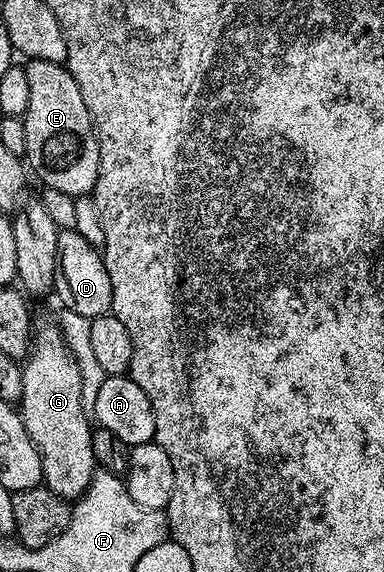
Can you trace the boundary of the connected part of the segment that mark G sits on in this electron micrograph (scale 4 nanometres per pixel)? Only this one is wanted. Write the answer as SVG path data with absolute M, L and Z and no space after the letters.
M47 323L40 331L38 328L34 332L31 354L27 356L22 368L23 380L21 381L21 397L17 404L18 413L23 418L25 429L41 457L42 486L57 493L57 497L68 501L78 501L82 499L89 481L95 476L97 470L91 440L93 423L89 418L89 412L81 405L81 369L71 356L66 338L58 326L54 327L53 324Z

